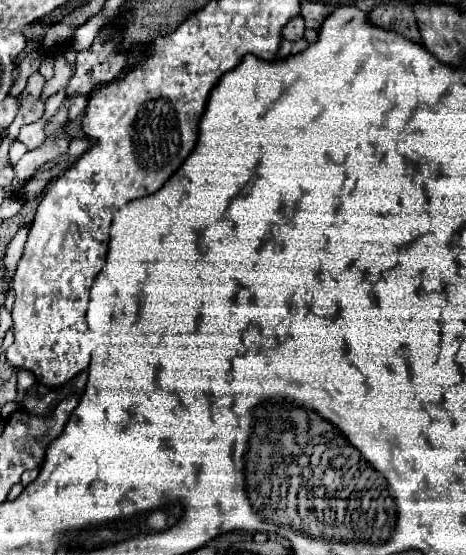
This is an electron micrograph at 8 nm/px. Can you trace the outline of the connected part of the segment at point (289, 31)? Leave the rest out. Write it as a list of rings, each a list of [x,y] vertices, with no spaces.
[[[298,16],[298,18],[290,20],[290,22],[284,26],[284,38],[290,40],[290,42],[296,42],[296,40],[304,38],[304,30],[306,30],[304,20]]]

